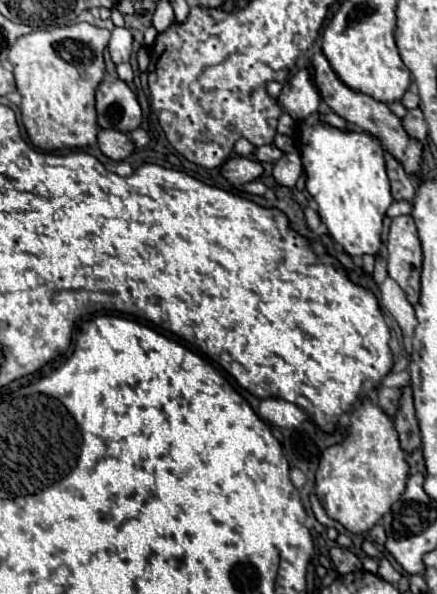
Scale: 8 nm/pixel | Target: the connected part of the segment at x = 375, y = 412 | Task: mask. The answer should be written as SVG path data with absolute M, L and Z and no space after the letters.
M365 399L351 415L351 431L345 437L345 441L323 451L315 479L315 495L321 501L327 515L337 523L341 523L347 533L365 535L401 497L407 477L409 477L409 467L405 463L405 453L399 449L399 437L395 433L393 421L389 417L383 417L383 411L377 405L373 405L369 399Z

